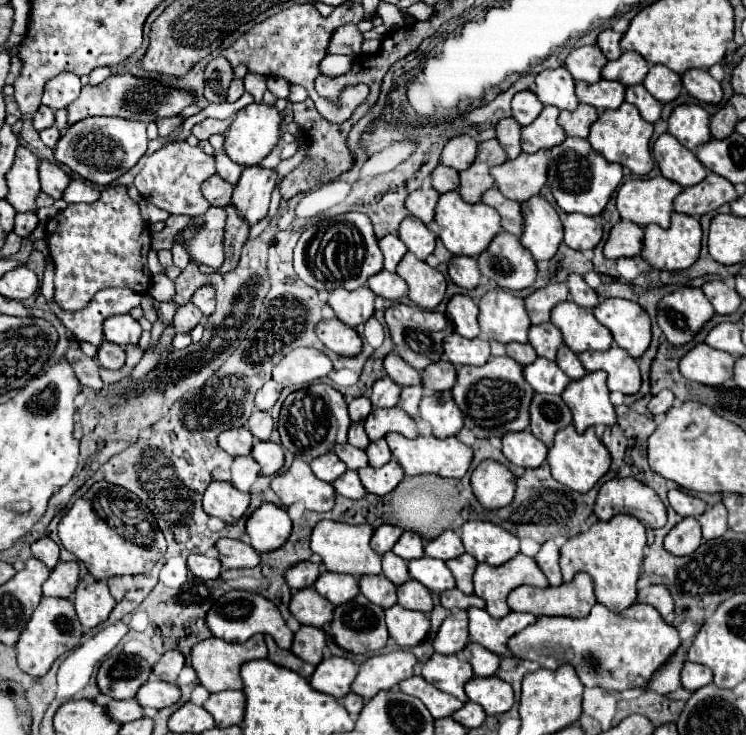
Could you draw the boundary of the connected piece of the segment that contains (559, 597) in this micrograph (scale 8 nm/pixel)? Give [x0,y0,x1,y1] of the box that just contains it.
[507,573,597,617]

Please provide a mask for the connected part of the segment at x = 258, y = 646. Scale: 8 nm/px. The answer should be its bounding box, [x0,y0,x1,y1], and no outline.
[191,635,267,693]

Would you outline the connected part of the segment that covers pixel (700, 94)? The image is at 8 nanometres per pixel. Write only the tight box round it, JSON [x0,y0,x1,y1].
[681,71,723,105]

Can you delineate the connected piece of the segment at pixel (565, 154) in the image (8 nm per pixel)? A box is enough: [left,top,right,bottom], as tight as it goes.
[547,137,623,215]

